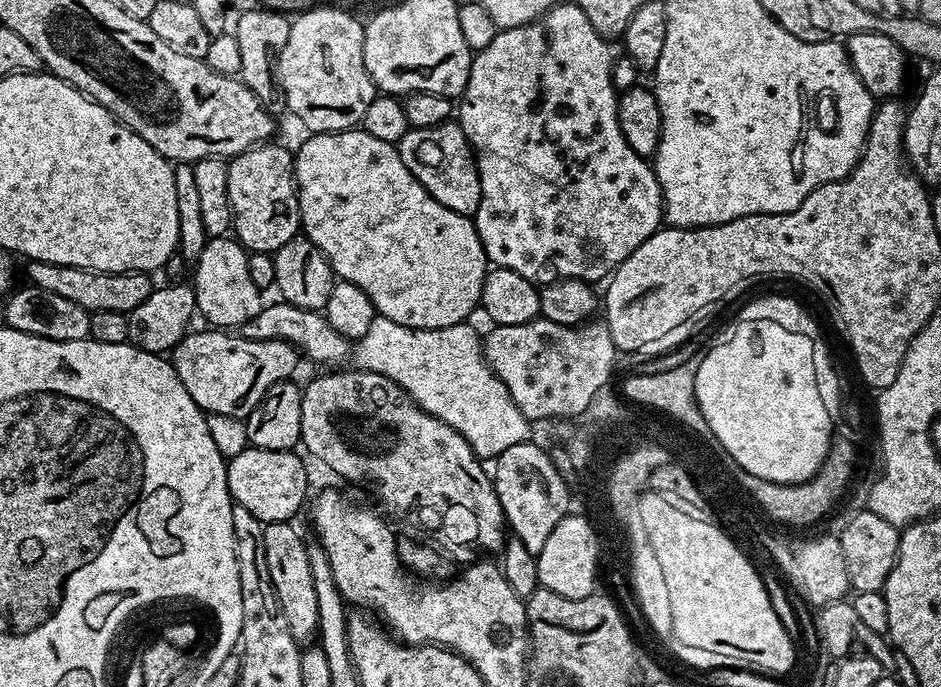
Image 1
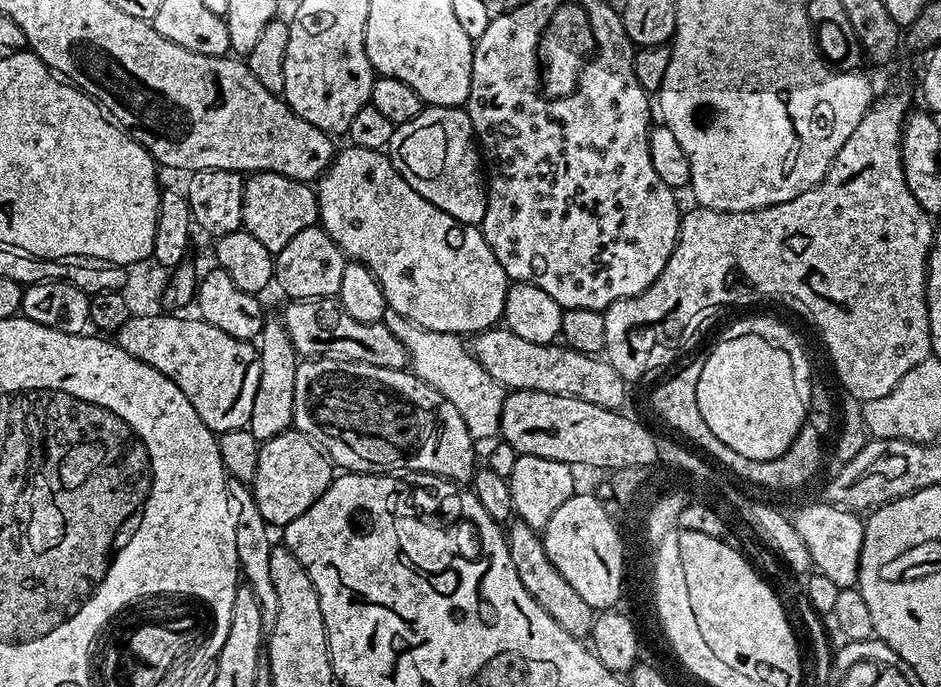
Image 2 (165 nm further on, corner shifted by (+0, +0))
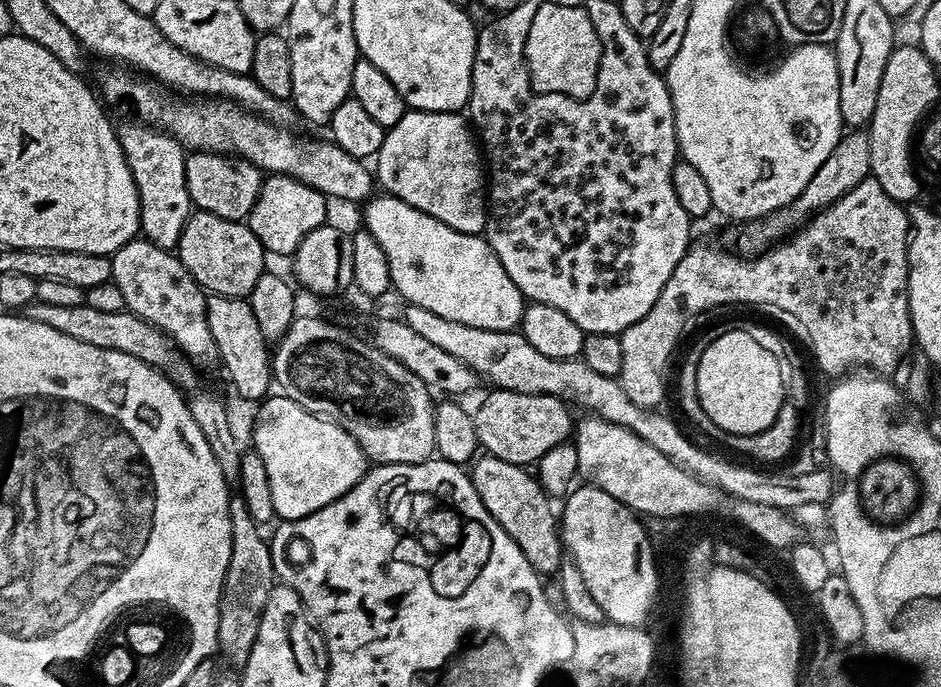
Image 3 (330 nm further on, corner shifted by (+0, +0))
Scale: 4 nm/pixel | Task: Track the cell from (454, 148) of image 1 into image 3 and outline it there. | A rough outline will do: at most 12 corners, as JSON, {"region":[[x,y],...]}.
{"region":[[405,111],[374,176],[471,236],[488,223],[481,145],[463,115]]}

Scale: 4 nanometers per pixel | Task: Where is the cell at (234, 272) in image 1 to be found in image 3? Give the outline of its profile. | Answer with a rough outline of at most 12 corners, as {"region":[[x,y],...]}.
{"region":[[238,296],[207,297],[219,363],[244,400],[273,387],[270,344]]}

